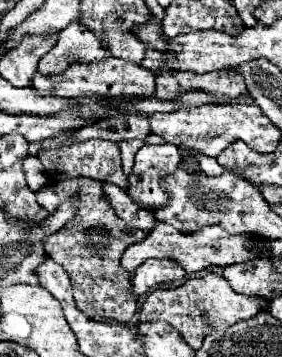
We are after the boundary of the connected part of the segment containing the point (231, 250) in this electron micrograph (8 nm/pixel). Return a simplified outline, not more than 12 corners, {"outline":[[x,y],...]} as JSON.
{"outline":[[158,223],[120,263],[170,257],[188,273],[258,259],[266,241],[208,225],[184,235]]}

